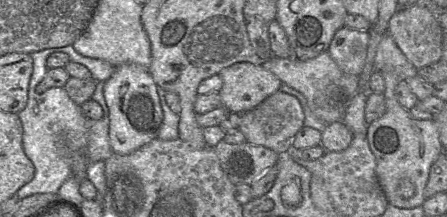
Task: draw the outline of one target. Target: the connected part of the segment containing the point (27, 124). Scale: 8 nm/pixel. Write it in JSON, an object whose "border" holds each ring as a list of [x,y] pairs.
{"border":[[[72,45],[31,53],[33,73],[28,90],[28,102],[26,107],[18,113],[18,117],[23,127],[23,150],[35,170],[33,179],[16,193],[21,200],[34,194],[58,194],[61,185],[69,178],[85,179],[86,168],[89,165],[85,156],[85,149],[88,145],[88,129],[81,107],[70,99],[63,87],[50,87],[42,93],[37,92],[38,85],[44,80],[48,71],[47,59],[55,52],[65,53],[71,61],[80,63],[89,69],[92,78],[97,82],[92,99],[101,106],[103,116],[109,116],[103,90],[104,82],[112,76],[115,66],[105,60],[83,56]]]}

